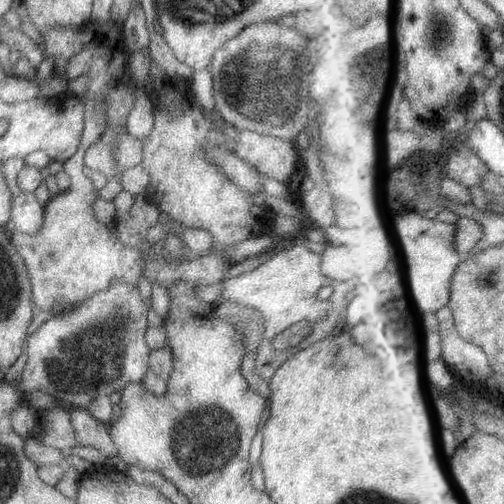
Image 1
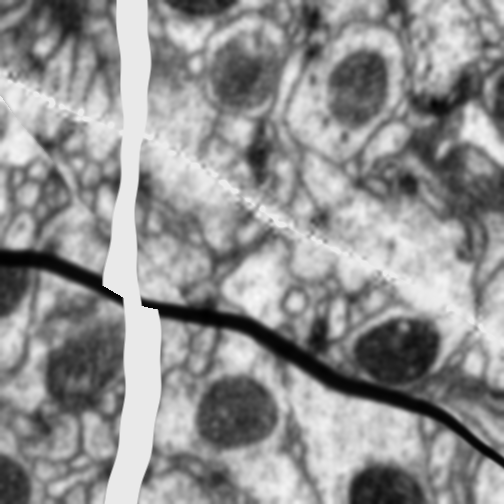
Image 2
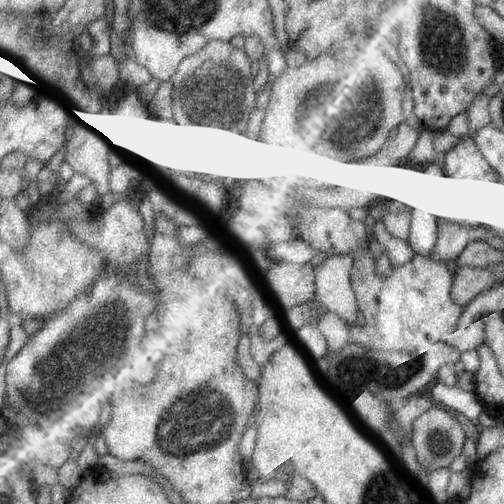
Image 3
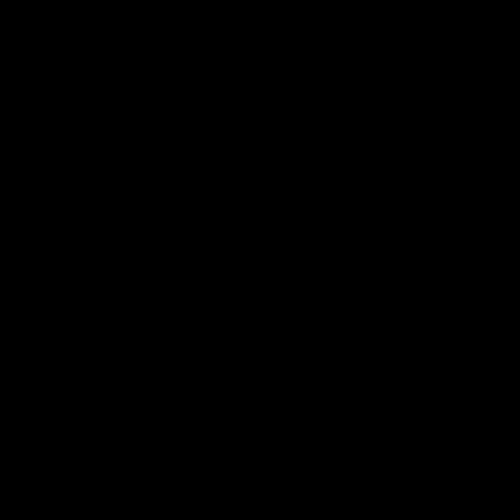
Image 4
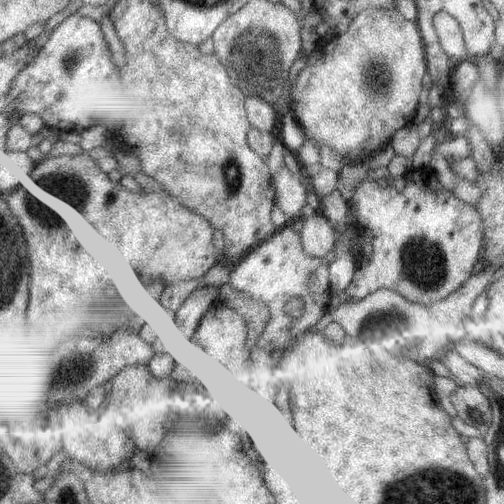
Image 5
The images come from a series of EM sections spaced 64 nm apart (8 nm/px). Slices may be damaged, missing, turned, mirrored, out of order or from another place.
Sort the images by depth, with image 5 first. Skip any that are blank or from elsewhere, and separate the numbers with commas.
5, 2, 1, 3

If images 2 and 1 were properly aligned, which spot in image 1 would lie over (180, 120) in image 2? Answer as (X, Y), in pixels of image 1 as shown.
(204, 140)

